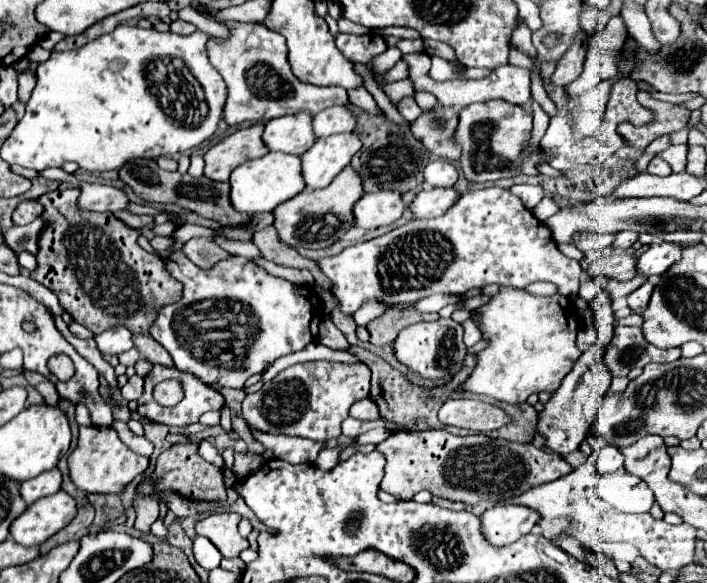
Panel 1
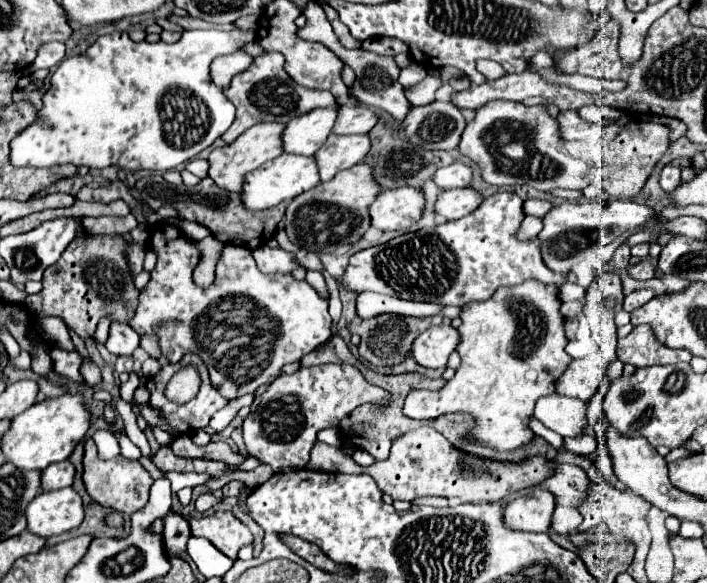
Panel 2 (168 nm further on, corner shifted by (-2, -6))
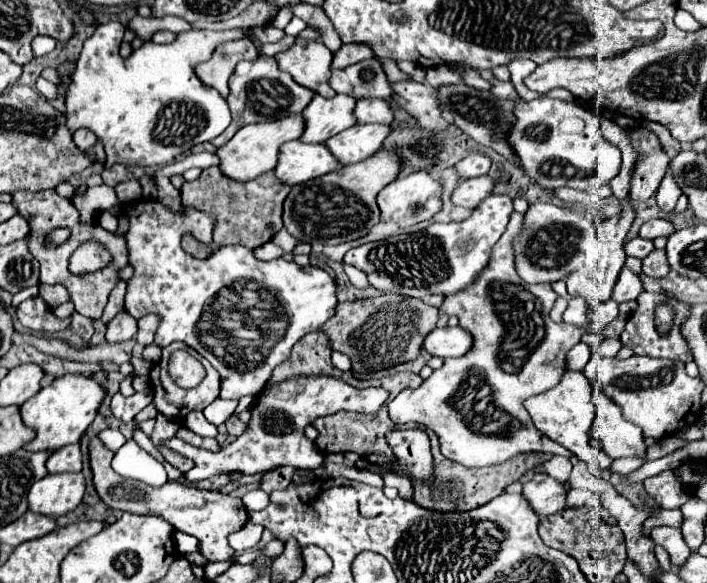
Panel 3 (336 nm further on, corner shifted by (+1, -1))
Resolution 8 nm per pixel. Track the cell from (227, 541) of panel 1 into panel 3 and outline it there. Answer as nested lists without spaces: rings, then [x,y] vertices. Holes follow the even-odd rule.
[[[94,437],[90,441],[90,465],[94,473],[94,485],[100,495],[100,499],[116,511],[128,511],[136,515],[158,515],[164,517],[176,531],[182,531],[186,535],[192,535],[198,539],[198,551],[208,561],[226,561],[232,559],[234,549],[228,545],[228,535],[242,529],[248,521],[248,511],[242,503],[242,499],[226,495],[222,491],[208,491],[208,489],[196,489],[186,483],[168,481],[164,485],[164,491],[156,491],[154,487],[132,481],[126,477],[120,477],[110,461],[114,457],[114,451],[104,447],[104,443]]]

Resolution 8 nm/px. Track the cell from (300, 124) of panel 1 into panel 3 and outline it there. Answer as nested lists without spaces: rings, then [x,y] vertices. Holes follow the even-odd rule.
[[[314,95],[310,105],[304,109],[306,129],[300,141],[324,143],[328,137],[350,129],[352,125],[356,125],[354,105],[356,99],[350,95],[334,95],[332,99]]]

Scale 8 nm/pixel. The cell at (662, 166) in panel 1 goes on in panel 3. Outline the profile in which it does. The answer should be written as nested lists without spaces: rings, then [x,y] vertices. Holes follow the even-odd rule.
[[[664,177],[662,179],[662,183],[660,183],[660,187],[658,187],[658,191],[656,191],[656,201],[658,201],[658,207],[662,209],[662,211],[666,211],[666,213],[670,213],[670,211],[674,211],[674,207],[676,207],[676,201],[678,201],[678,197],[680,197],[682,193],[680,193],[680,189],[676,189],[676,183],[672,181],[672,177]]]

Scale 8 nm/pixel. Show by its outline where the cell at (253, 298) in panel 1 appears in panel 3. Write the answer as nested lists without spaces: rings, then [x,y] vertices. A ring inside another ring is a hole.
[[[134,199],[134,201],[122,203],[120,207],[122,207],[122,213],[124,213],[124,215],[128,217],[128,221],[130,221],[130,227],[128,227],[128,233],[126,233],[126,245],[128,245],[128,265],[134,267],[134,275],[128,279],[124,309],[126,309],[134,319],[144,317],[144,315],[148,315],[148,313],[154,313],[154,315],[160,317],[160,323],[158,323],[158,329],[156,329],[156,337],[154,337],[154,341],[156,341],[158,347],[166,347],[166,345],[170,345],[170,343],[174,343],[174,341],[182,341],[182,343],[186,343],[188,347],[196,349],[202,357],[206,357],[206,359],[212,363],[212,367],[214,367],[214,369],[220,373],[220,377],[222,377],[222,393],[220,393],[222,399],[236,399],[236,401],[238,401],[238,399],[244,397],[244,395],[258,395],[258,393],[264,389],[264,385],[266,385],[266,381],[268,381],[272,369],[278,367],[280,363],[284,363],[284,361],[290,357],[292,345],[294,345],[300,337],[304,337],[306,333],[316,331],[320,325],[324,325],[324,321],[328,321],[328,319],[334,315],[334,309],[336,309],[336,303],[338,303],[338,301],[336,301],[336,281],[334,281],[334,277],[330,277],[324,269],[314,267],[314,265],[310,265],[310,269],[306,269],[306,267],[300,267],[300,265],[296,265],[296,263],[292,263],[292,261],[284,261],[282,257],[272,259],[272,261],[258,261],[258,259],[254,259],[254,255],[252,255],[250,249],[244,249],[244,247],[240,247],[240,245],[218,249],[212,257],[200,261],[200,259],[194,259],[194,257],[190,257],[188,253],[182,251],[180,239],[182,239],[184,233],[192,233],[198,241],[202,241],[202,243],[208,245],[208,243],[212,241],[212,231],[214,231],[214,223],[216,223],[216,217],[214,217],[214,215],[204,213],[204,211],[198,211],[198,209],[194,209],[194,207],[182,207],[180,211],[172,211],[170,207],[162,205],[158,199]]]

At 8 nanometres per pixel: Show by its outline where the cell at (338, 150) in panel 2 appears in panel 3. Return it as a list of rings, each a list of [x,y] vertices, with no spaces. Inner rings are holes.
[[[382,123],[354,125],[352,129],[346,129],[336,137],[330,137],[326,145],[342,165],[346,163],[350,165],[364,161],[372,157],[376,151],[380,151],[388,133],[390,133],[390,125],[382,125]]]

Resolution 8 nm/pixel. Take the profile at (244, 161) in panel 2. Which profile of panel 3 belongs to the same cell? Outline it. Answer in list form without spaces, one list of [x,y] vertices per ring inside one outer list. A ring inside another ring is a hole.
[[[302,113],[284,117],[278,121],[266,121],[260,125],[246,125],[224,147],[220,147],[216,151],[220,155],[222,173],[226,177],[232,177],[234,181],[252,181],[258,175],[272,171],[278,161],[280,145],[286,141],[292,141],[292,139],[300,139],[300,135],[304,133],[304,125],[306,125],[306,121],[304,121]]]

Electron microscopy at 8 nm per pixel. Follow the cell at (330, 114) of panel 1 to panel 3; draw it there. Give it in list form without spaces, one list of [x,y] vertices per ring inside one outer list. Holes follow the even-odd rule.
[[[358,99],[354,115],[358,123],[392,123],[394,113],[386,99]]]

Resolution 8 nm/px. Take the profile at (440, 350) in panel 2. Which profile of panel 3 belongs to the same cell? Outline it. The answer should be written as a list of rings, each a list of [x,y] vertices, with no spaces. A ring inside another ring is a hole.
[[[462,327],[434,329],[424,341],[424,349],[430,355],[442,357],[442,359],[462,357],[470,351],[470,347],[472,347],[472,335]]]

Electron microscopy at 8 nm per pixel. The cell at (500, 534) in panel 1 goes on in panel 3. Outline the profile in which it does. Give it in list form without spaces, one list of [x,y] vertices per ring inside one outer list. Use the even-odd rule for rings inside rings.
[[[536,473],[524,483],[524,497],[540,517],[548,517],[566,507],[566,485],[546,473]]]

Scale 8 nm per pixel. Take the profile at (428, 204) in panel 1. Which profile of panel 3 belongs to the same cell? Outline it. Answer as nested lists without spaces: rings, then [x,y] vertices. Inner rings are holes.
[[[490,175],[464,179],[464,181],[460,181],[458,189],[454,191],[452,201],[466,209],[474,209],[492,193],[492,189],[494,189],[494,179]]]

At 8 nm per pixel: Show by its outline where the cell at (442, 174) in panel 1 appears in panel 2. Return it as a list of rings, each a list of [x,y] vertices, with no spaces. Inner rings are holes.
[[[455,162],[451,166],[445,166],[445,168],[439,168],[435,174],[433,174],[433,180],[435,184],[441,188],[441,190],[449,190],[449,188],[463,188],[463,186],[469,186],[469,180],[471,180],[471,168],[463,162]]]

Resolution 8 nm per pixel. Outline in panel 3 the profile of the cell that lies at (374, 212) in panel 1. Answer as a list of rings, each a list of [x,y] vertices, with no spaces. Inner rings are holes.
[[[426,171],[402,175],[380,191],[378,207],[382,211],[382,221],[392,221],[400,225],[402,229],[422,223],[422,221],[430,221],[442,209],[442,183],[438,177]]]

